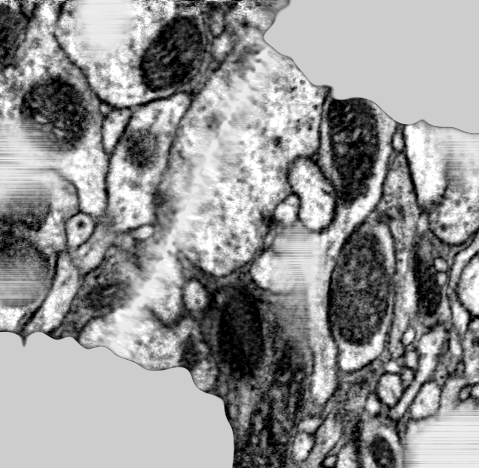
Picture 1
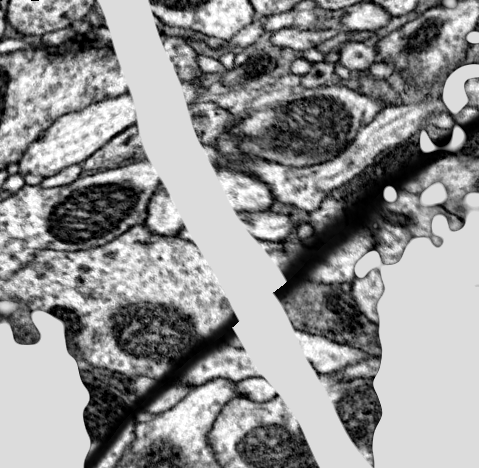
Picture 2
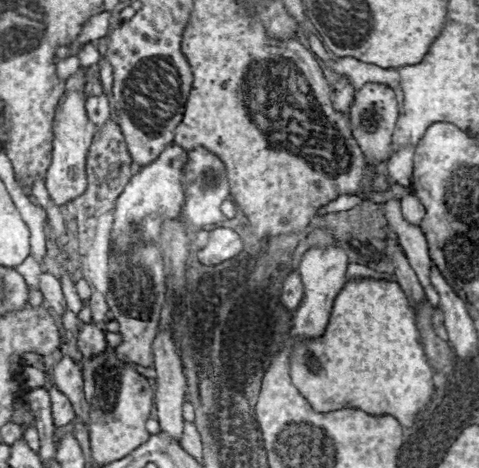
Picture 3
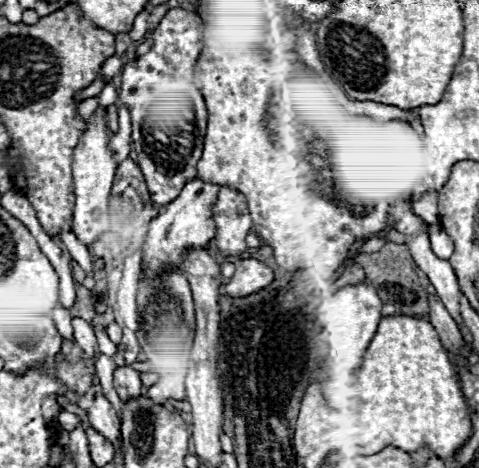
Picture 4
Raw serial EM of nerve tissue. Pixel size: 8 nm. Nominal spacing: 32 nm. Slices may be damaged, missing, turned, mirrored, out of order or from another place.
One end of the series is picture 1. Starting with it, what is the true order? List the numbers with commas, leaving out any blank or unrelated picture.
1, 2, 4, 3

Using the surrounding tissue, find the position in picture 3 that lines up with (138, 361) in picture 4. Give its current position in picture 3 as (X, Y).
(105, 322)

